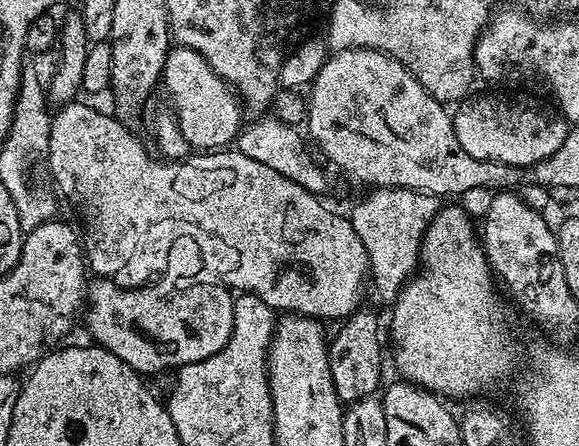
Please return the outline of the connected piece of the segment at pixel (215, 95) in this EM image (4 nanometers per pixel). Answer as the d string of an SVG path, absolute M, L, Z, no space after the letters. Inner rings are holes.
M184 47L170 48L165 60L163 85L169 88L169 97L173 100L171 109L186 137L187 146L197 151L217 151L228 146L241 133L242 102L233 86L211 71L207 59L203 59L199 51Z

